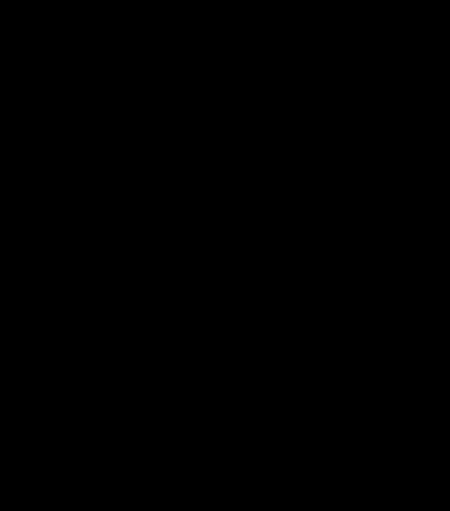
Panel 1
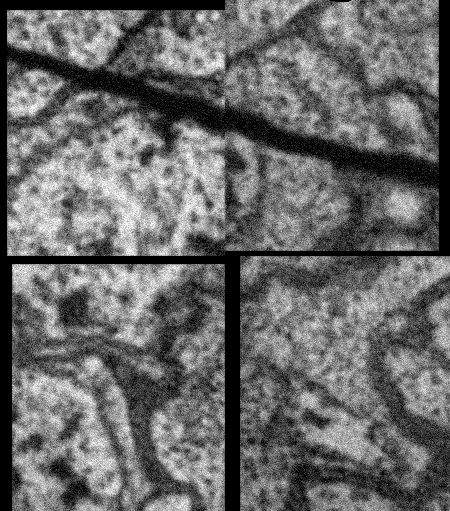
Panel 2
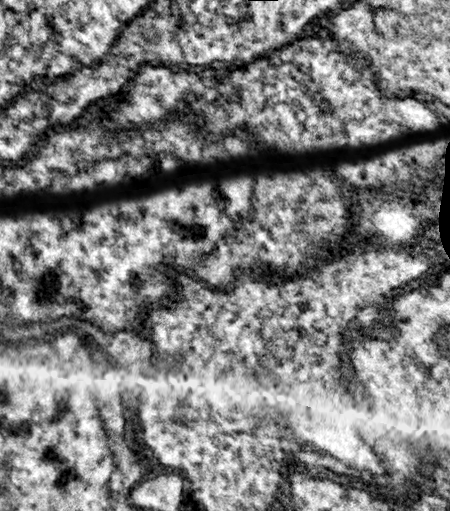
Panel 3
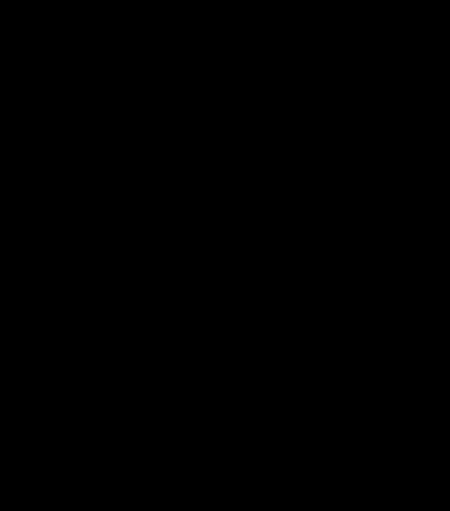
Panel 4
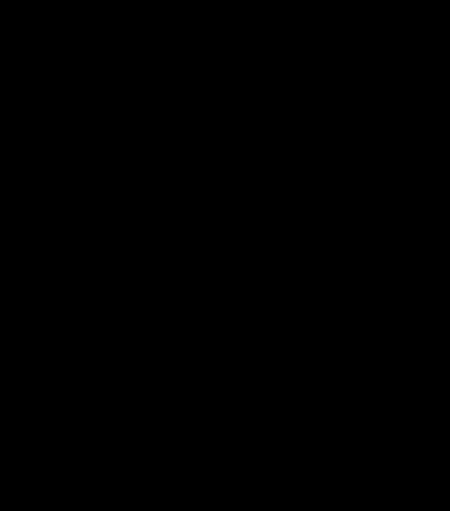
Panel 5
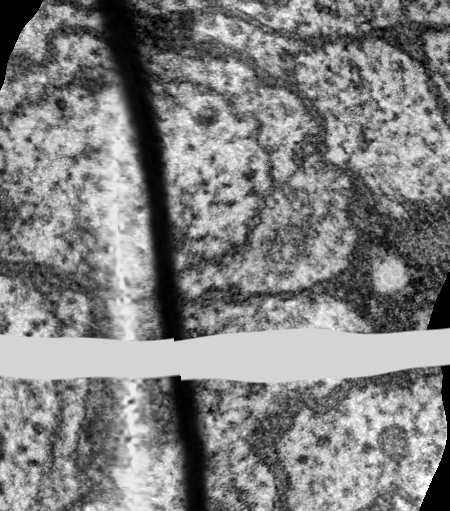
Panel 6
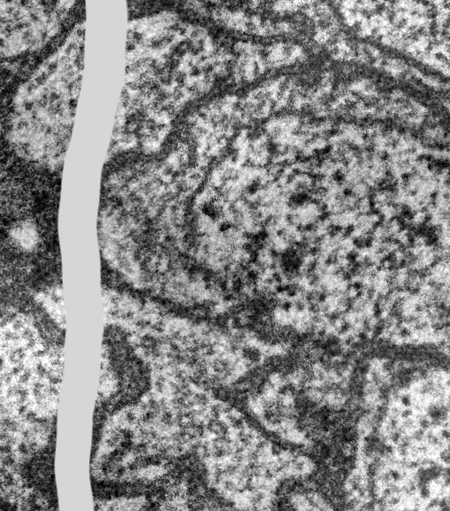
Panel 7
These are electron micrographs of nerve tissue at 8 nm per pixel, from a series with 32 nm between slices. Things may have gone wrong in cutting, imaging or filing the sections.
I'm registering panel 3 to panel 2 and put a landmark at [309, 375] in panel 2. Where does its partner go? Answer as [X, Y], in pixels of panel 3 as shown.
[280, 373]

